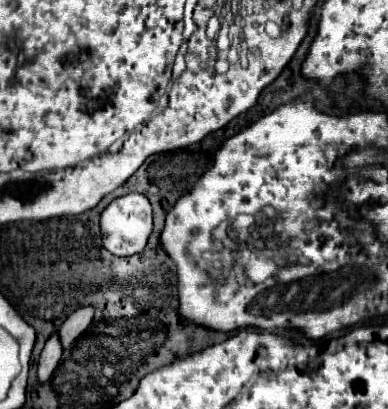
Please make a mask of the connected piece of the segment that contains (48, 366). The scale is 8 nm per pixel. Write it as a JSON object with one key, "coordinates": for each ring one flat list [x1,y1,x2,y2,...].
{"coordinates":[[54,331,50,335,50,339,46,341,46,345,42,349,42,355,40,355,40,361,38,361,38,379,40,379,40,383,50,379,50,375,54,373,60,357,62,357,62,343,60,343,60,337,56,335,56,331]]}

